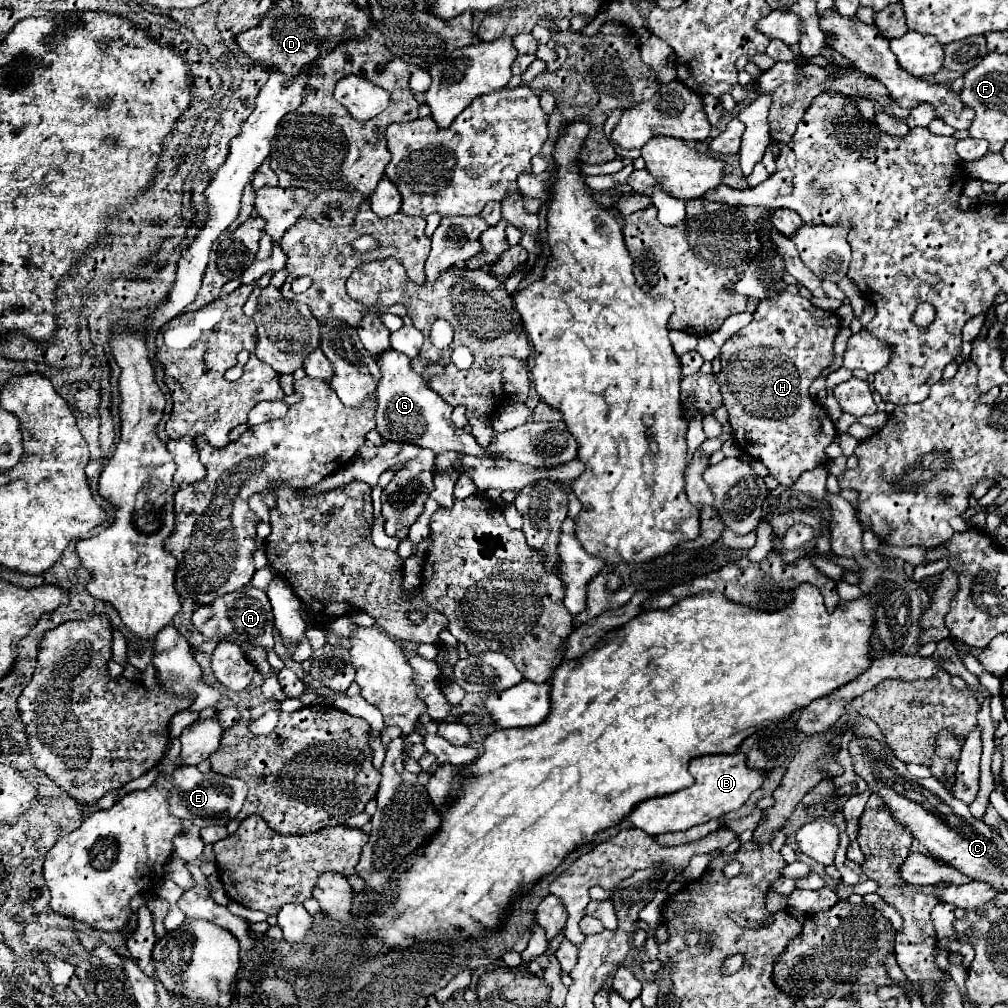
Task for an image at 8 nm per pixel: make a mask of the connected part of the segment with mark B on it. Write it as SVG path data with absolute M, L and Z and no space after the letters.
M721 753L721 755L695 757L691 759L691 775L695 777L695 783L691 787L637 803L627 815L627 821L631 821L633 827L647 831L649 835L685 831L685 829L691 829L693 825L719 819L725 813L739 809L749 799L749 795L757 787L761 787L765 779L765 773L749 769L745 765L743 753L727 753L727 755Z

